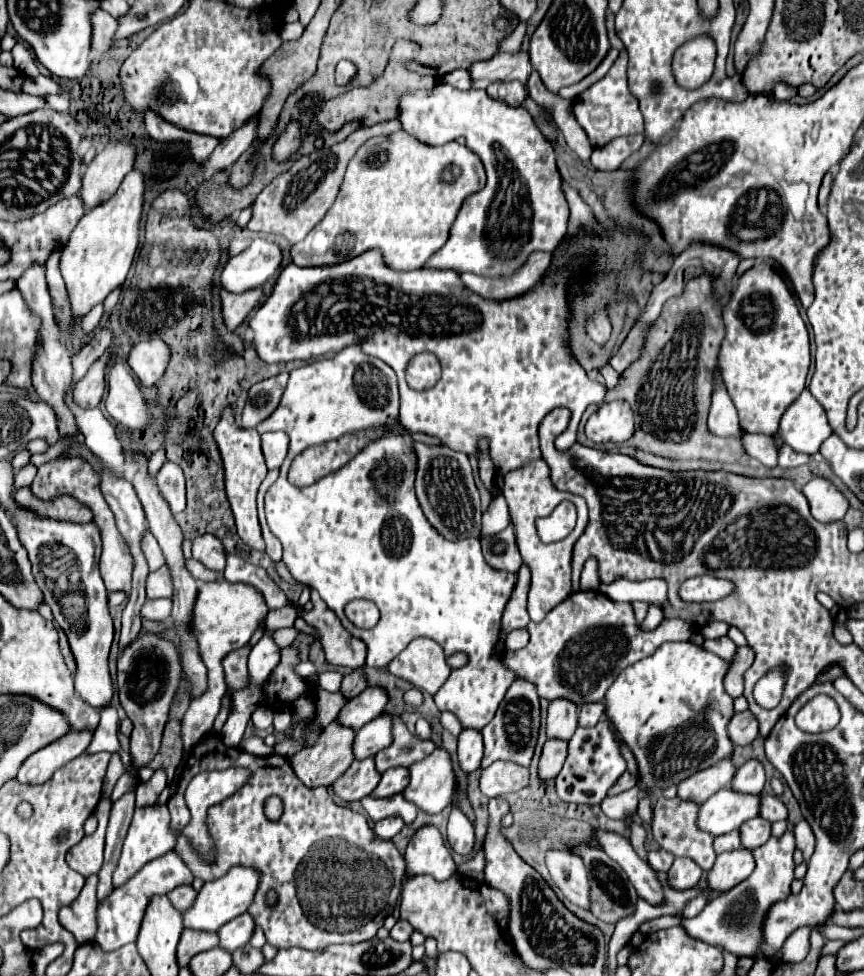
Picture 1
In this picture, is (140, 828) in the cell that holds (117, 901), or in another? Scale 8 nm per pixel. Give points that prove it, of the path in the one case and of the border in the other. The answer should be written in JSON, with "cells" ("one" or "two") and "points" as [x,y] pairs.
{"cells":"two","points":[[114,888],[124,885],[131,877],[136,876],[146,864],[157,860],[159,857],[164,857],[167,853],[174,850]]}

